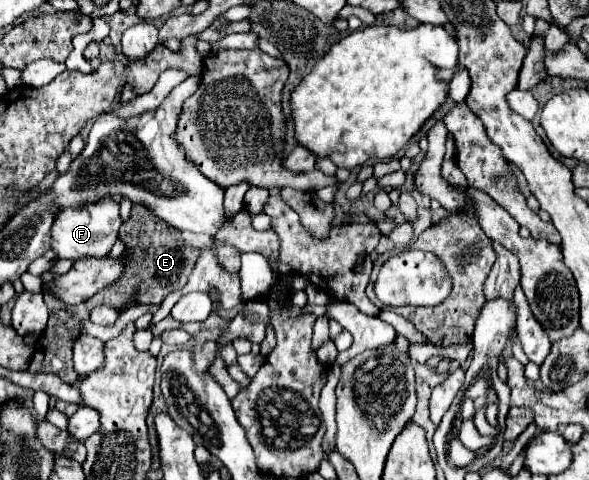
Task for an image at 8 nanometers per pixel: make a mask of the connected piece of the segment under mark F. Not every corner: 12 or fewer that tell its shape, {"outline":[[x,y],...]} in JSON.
{"outline":[[111,196],[59,209],[51,251],[105,257],[123,223]]}

